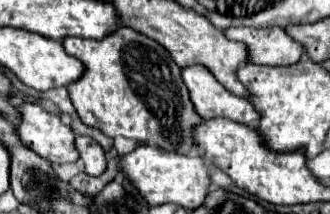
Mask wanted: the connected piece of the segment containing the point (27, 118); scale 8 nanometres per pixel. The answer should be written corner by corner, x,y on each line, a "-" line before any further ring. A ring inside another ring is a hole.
28,102
18,108
22,114
22,124
18,126
20,140
54,164
76,162
80,158
74,146
74,132
62,124
58,114
46,112
36,102

